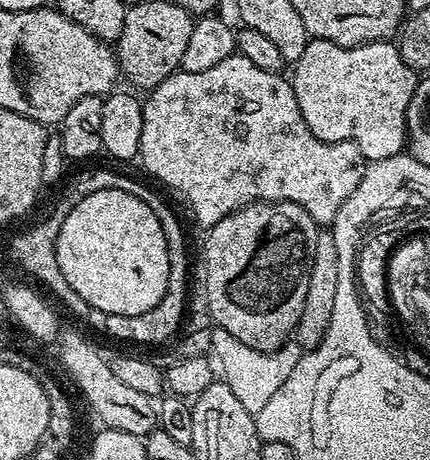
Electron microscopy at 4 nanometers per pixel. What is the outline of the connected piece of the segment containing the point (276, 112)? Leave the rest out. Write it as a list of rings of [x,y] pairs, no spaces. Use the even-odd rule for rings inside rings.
[[[238,53],[230,55],[225,57],[225,61],[213,65],[213,69],[205,69],[202,73],[189,73],[180,69],[165,77],[161,85],[150,88],[148,95],[151,96],[142,100],[143,120],[138,158],[143,159],[144,169],[153,178],[160,179],[167,187],[172,187],[191,206],[192,217],[203,226],[203,229],[210,229],[213,225],[217,225],[217,221],[229,217],[234,211],[240,211],[242,207],[248,207],[250,203],[296,203],[301,205],[301,209],[305,209],[305,213],[309,213],[309,217],[313,217],[316,225],[330,225],[335,222],[341,205],[349,201],[353,189],[361,185],[361,177],[369,161],[361,153],[359,146],[349,141],[326,143],[315,139],[309,125],[305,125],[305,117],[301,117],[301,105],[297,105],[297,97],[290,82],[280,72],[266,71],[261,69],[261,65],[253,65],[249,57]]]

